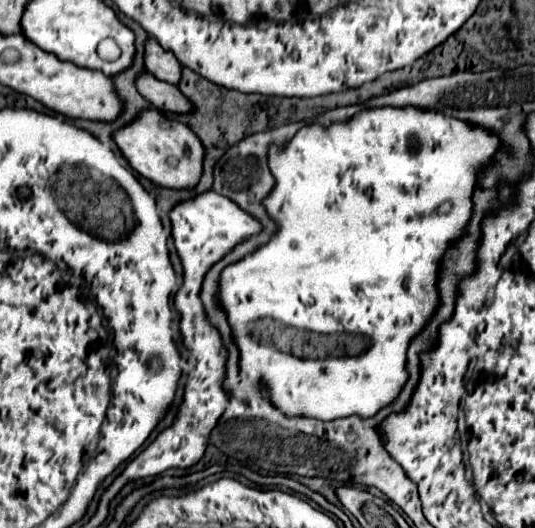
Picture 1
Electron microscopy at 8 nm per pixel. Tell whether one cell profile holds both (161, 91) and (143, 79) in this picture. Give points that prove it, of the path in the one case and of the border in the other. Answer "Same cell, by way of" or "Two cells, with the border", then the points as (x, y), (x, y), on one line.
Same cell, by way of (152, 84)

